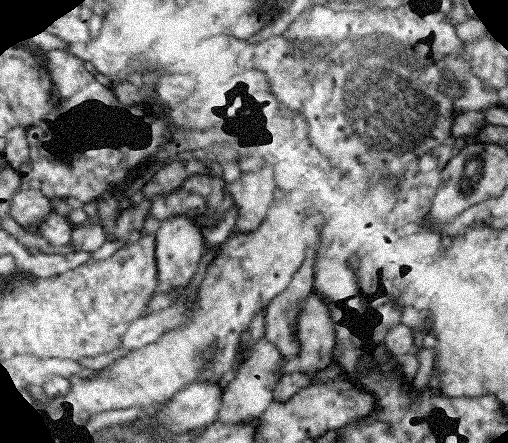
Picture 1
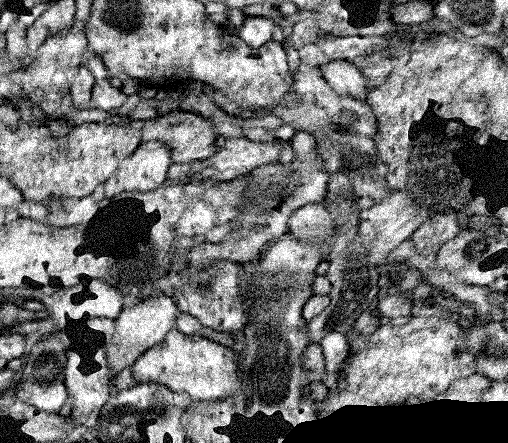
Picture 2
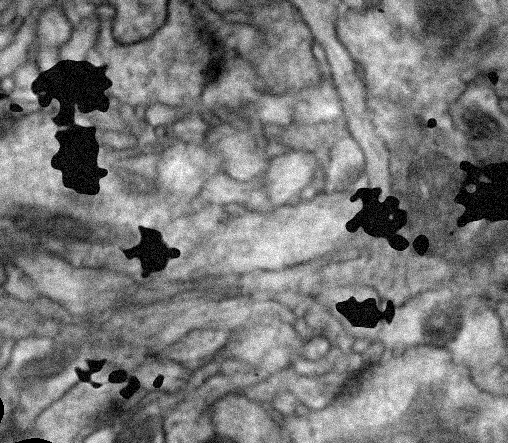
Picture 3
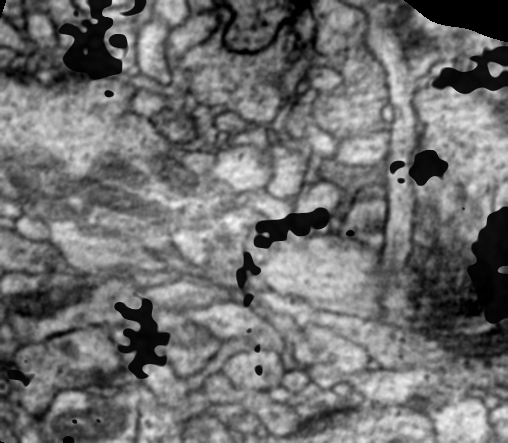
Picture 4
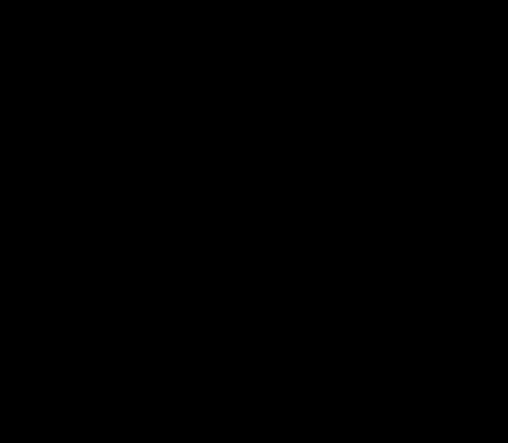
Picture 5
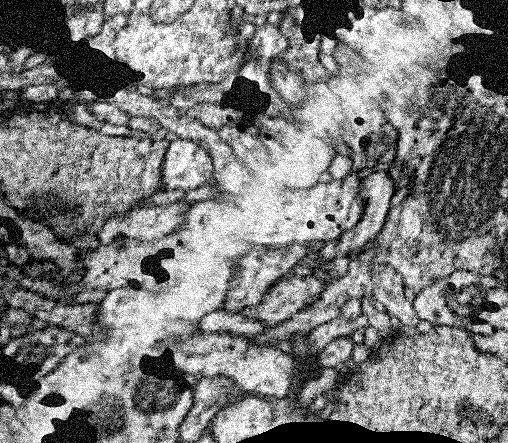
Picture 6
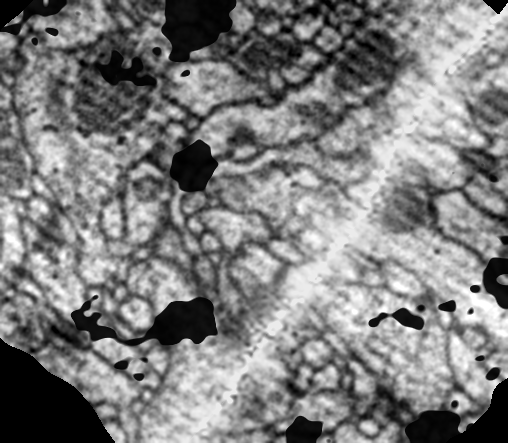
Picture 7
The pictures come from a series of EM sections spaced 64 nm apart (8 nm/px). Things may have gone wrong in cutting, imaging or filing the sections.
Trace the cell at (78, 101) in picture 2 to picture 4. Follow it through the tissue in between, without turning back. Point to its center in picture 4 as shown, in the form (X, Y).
(151, 59)

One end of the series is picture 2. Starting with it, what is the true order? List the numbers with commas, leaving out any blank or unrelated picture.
2, 7, 1, 6, 3, 4

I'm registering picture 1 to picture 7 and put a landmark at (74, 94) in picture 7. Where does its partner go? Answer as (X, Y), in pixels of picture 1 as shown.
(388, 68)

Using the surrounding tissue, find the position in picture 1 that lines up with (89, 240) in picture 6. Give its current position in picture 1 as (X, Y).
(127, 354)

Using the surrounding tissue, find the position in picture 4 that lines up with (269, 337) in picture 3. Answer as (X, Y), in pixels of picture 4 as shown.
(255, 358)

